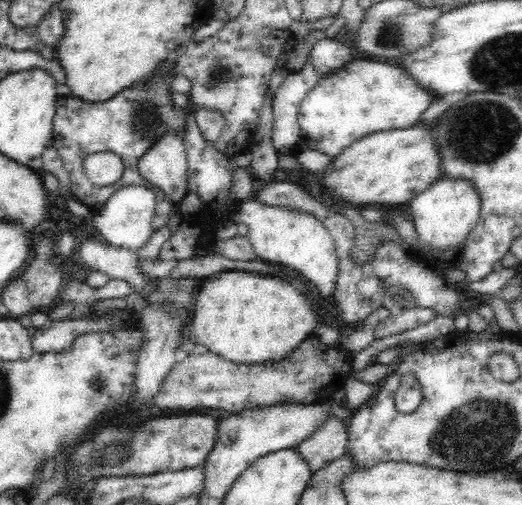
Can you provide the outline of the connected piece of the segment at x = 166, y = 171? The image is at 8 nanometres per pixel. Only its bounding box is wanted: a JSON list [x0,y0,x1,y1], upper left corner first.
[138,131,188,205]

